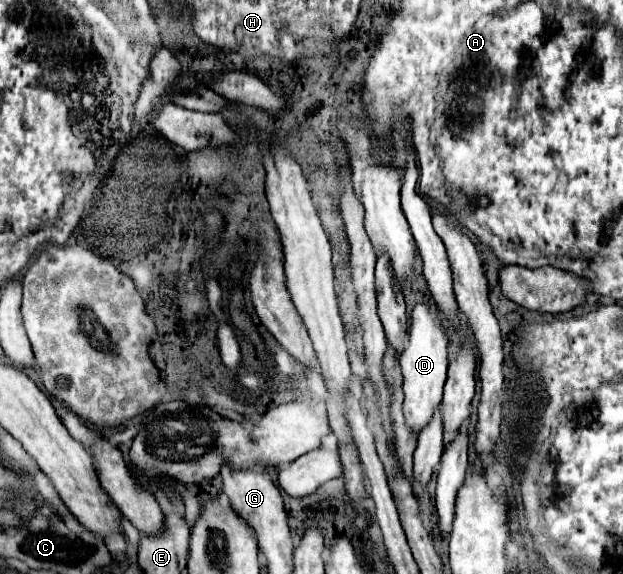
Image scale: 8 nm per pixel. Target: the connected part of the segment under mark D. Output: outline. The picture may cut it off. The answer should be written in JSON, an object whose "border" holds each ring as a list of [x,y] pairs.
{"border":[[[431,299],[415,305],[411,313],[411,331],[409,331],[409,343],[405,351],[401,353],[401,371],[403,371],[403,415],[407,425],[415,429],[415,435],[419,435],[419,429],[431,421],[437,405],[443,397],[443,385],[447,379],[447,329],[437,313],[437,307]]]}

